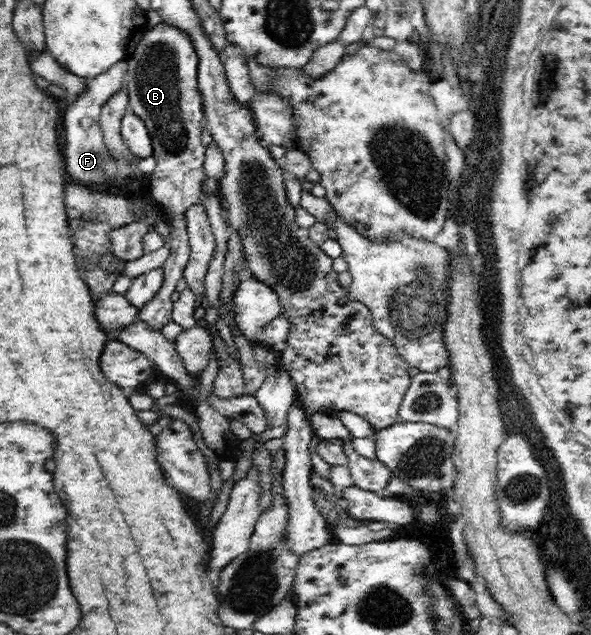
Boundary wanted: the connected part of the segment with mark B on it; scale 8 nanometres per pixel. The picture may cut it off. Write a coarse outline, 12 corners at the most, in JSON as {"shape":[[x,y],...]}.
{"shape":[[163,21],[127,62],[129,107],[149,127],[151,196],[172,251],[138,317],[161,333],[204,201],[207,149],[189,31]]}

